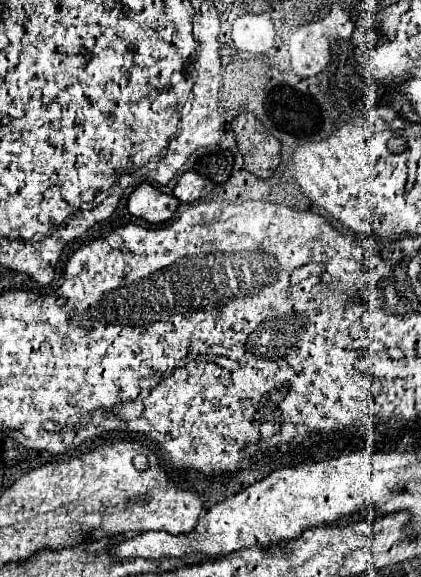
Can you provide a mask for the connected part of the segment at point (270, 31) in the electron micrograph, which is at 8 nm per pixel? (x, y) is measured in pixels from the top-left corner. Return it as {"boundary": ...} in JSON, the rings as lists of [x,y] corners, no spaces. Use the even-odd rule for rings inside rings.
{"boundary":[[[245,14],[233,22],[233,44],[251,54],[265,54],[275,44],[275,28],[269,14]]]}

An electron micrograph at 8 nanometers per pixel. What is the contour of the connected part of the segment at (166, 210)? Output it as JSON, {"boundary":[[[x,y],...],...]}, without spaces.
{"boundary":[[[139,184],[127,202],[127,208],[133,216],[139,216],[151,224],[161,224],[173,218],[177,206],[179,200],[175,200],[175,196],[163,194],[151,184]]]}

